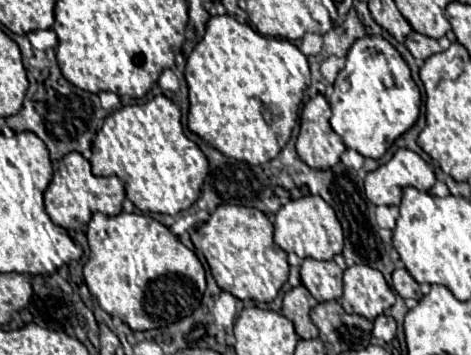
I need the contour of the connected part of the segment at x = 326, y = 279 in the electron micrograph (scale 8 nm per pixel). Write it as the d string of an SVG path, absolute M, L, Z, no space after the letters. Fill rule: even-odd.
M302 261L302 285L310 291L310 295L324 301L340 301L342 297L342 269L334 261Z

